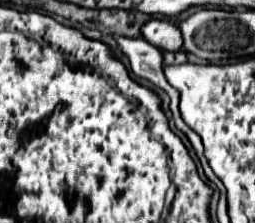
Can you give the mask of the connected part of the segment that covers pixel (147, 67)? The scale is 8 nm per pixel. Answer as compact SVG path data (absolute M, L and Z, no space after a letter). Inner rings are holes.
M117 38L117 44L121 46L121 50L127 54L129 58L129 64L131 64L131 70L139 76L139 78L145 78L149 80L151 84L163 88L169 98L171 98L171 112L173 112L173 120L175 120L175 126L189 138L189 142L193 144L195 150L203 150L203 144L201 144L201 138L183 122L183 118L179 116L179 92L167 82L165 74L163 74L163 54L159 48L151 46L149 42L143 42L143 38Z

